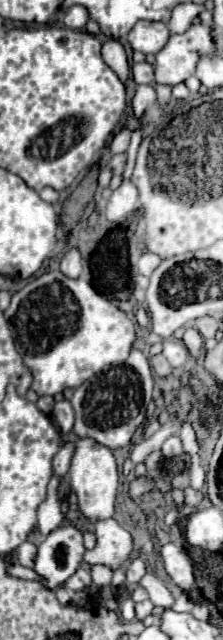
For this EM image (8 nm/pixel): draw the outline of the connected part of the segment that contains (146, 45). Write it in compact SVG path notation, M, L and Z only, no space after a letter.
M138 21L132 31L128 33L128 43L134 51L142 51L144 55L158 53L168 43L170 31L164 23L152 21Z

